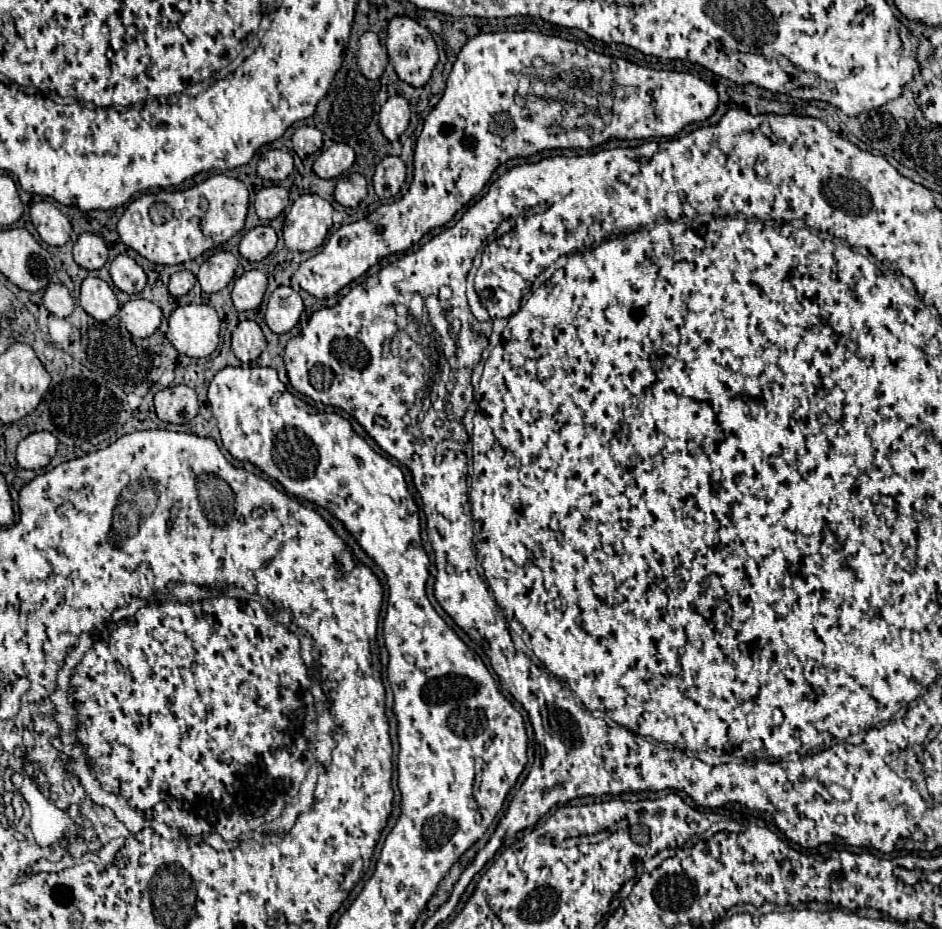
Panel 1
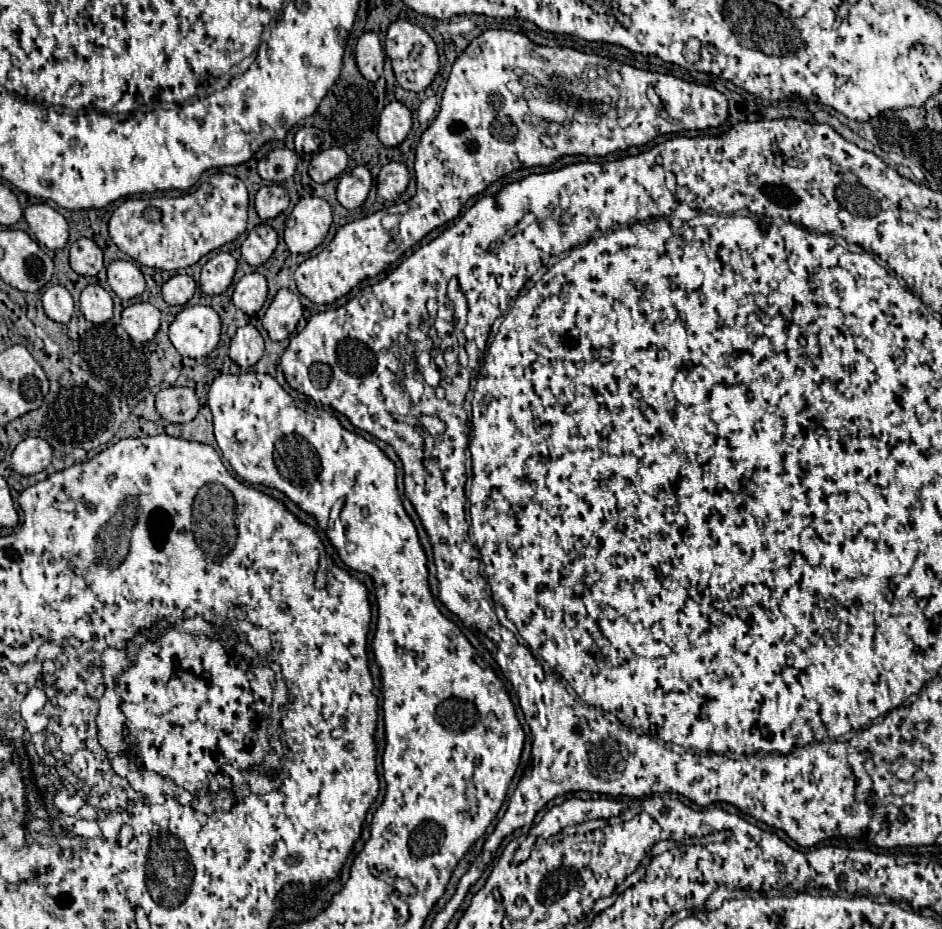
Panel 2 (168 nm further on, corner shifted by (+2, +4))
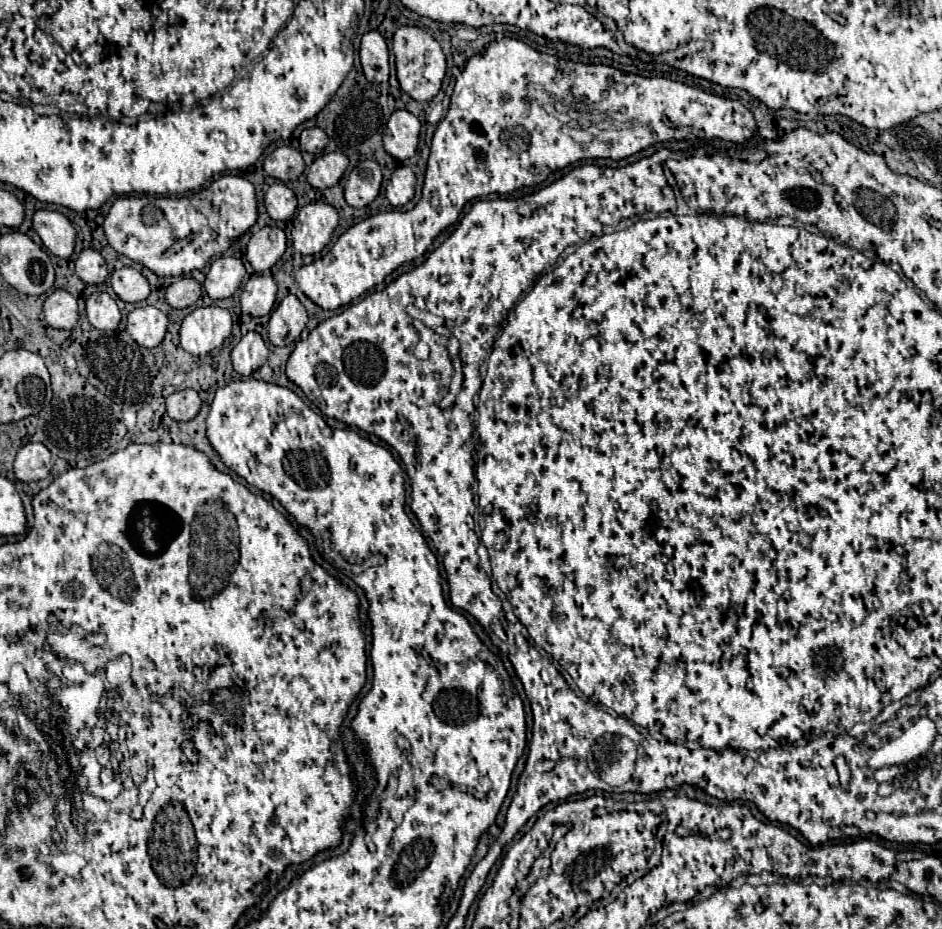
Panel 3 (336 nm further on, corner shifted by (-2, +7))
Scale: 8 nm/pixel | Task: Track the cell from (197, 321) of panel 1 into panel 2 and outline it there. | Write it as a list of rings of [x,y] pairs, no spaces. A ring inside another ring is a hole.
[[[184,307],[170,325],[170,341],[180,355],[200,359],[216,349],[220,341],[220,317],[212,307]]]

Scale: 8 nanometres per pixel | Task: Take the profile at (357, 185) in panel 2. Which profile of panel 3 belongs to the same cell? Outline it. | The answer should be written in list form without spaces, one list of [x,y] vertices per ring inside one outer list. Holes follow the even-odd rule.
[[[364,160],[350,172],[344,188],[344,198],[352,208],[364,208],[378,196],[380,184],[380,166],[374,160]]]

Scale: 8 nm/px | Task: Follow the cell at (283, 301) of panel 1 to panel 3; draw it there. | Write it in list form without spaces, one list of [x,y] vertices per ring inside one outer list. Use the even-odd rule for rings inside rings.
[[[288,294],[270,314],[268,338],[274,346],[292,344],[294,340],[300,338],[306,322],[308,322],[306,308],[294,294]]]

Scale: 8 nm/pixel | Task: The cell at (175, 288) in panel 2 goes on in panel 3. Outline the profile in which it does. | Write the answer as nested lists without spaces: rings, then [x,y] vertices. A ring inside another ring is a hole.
[[[182,278],[166,288],[166,302],[172,308],[192,306],[202,296],[202,286],[194,278]]]

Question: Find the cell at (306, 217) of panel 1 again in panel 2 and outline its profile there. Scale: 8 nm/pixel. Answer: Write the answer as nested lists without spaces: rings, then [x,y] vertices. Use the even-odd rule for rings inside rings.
[[[304,197],[292,209],[290,221],[292,225],[284,229],[290,253],[310,253],[324,241],[332,225],[332,209],[320,197]]]

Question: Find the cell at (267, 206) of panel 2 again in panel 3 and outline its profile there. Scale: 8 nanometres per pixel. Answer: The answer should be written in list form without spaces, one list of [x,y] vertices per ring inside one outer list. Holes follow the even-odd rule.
[[[274,182],[268,192],[264,194],[264,206],[266,206],[266,212],[270,214],[272,220],[286,220],[294,214],[296,210],[296,196],[294,192],[280,184],[280,182]]]

